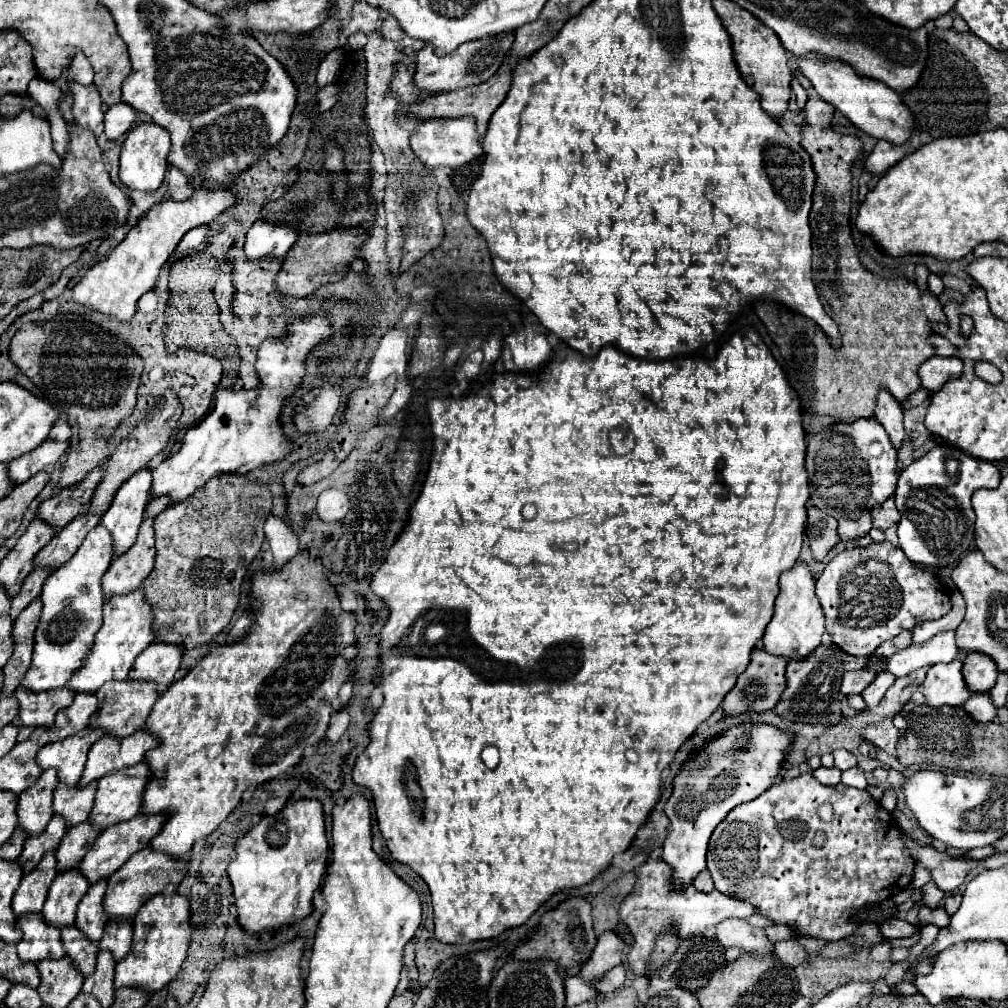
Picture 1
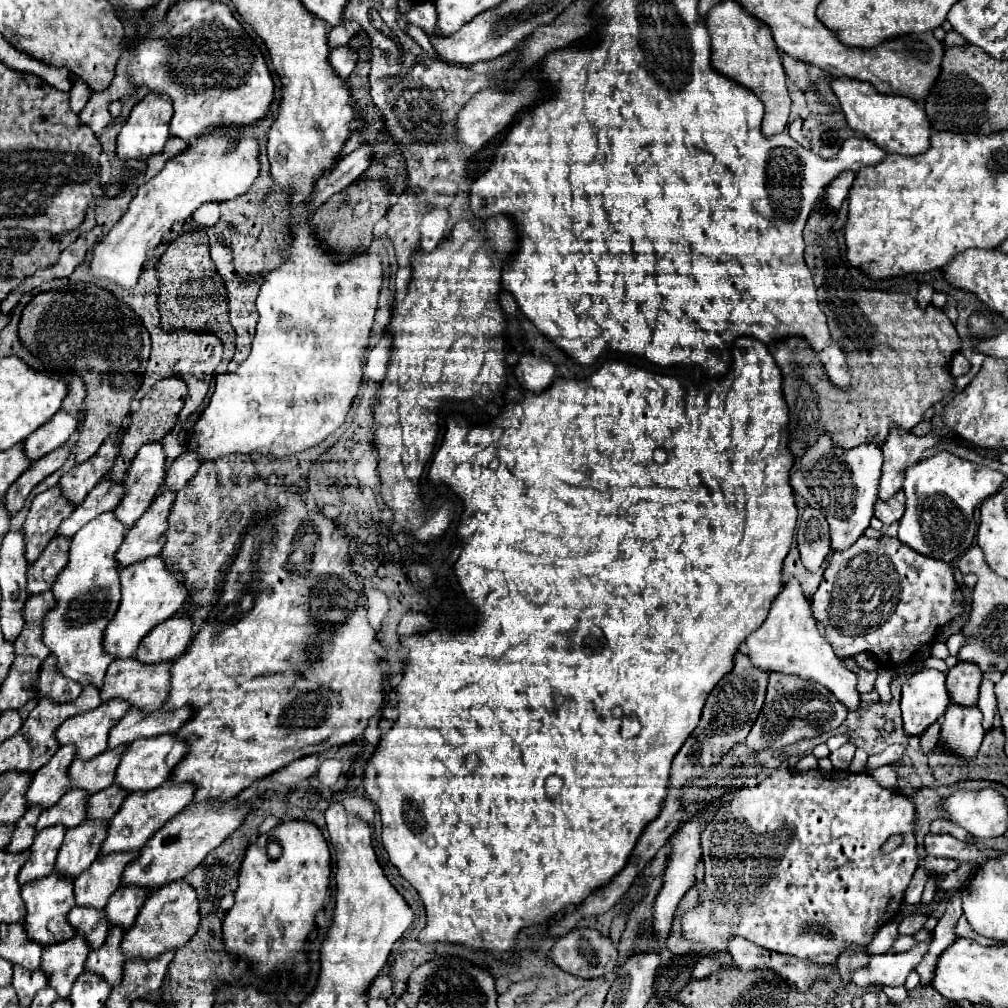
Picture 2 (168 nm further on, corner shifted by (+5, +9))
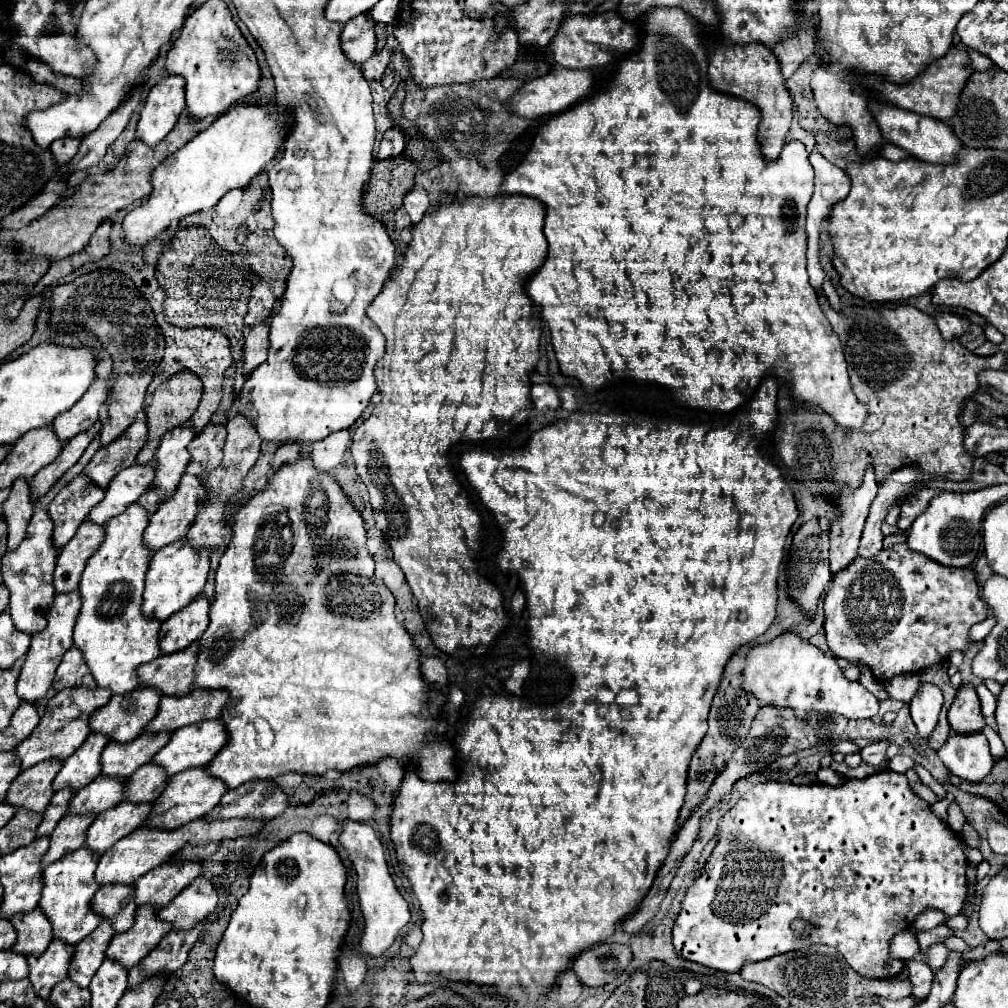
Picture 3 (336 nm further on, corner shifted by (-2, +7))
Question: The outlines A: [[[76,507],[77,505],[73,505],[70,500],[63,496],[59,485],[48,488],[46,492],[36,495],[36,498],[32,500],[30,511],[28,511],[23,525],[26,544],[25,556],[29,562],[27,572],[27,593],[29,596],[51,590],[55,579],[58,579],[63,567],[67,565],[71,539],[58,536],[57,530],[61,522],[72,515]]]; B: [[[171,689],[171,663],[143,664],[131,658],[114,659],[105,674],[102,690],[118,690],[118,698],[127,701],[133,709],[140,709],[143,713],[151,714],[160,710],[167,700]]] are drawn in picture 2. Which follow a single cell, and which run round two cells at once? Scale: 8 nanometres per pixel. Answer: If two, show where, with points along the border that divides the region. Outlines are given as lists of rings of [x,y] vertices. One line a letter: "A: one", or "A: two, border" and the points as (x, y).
A: two, border (57, 535), (43, 548), (39, 556), (29, 564)
B: one

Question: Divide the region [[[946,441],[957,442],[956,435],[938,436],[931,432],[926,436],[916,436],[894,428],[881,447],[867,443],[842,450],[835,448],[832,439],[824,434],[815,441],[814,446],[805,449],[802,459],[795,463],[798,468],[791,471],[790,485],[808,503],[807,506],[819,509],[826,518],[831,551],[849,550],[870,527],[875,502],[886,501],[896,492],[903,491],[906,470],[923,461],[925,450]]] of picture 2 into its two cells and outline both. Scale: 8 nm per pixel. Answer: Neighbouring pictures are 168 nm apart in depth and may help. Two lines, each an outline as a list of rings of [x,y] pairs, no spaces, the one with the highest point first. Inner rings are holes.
[[[894,428],[886,443],[881,446],[883,466],[880,483],[878,483],[877,501],[886,501],[896,495],[896,492],[903,491],[906,470],[923,461],[922,455],[925,450],[946,441],[957,442],[956,435],[950,433],[938,436],[931,432],[926,436],[916,436]]]
[[[826,434],[815,441],[814,446],[805,449],[801,460],[795,463],[798,468],[791,471],[790,485],[794,492],[801,495],[811,508],[819,509],[829,524],[829,542],[831,551],[849,550],[865,530],[870,527],[874,517],[874,505],[878,498],[878,483],[882,475],[883,453],[874,443],[856,446],[849,450],[837,449]]]

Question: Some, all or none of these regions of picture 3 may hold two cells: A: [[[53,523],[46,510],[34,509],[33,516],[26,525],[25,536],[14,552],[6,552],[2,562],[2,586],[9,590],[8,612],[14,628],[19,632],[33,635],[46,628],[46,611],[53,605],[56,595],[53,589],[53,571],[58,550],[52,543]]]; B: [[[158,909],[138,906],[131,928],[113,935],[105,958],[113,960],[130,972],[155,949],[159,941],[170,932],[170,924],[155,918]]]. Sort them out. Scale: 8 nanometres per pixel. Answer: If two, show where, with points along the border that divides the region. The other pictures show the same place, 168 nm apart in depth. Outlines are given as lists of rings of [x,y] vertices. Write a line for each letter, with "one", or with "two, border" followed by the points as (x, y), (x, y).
A: one
B: one

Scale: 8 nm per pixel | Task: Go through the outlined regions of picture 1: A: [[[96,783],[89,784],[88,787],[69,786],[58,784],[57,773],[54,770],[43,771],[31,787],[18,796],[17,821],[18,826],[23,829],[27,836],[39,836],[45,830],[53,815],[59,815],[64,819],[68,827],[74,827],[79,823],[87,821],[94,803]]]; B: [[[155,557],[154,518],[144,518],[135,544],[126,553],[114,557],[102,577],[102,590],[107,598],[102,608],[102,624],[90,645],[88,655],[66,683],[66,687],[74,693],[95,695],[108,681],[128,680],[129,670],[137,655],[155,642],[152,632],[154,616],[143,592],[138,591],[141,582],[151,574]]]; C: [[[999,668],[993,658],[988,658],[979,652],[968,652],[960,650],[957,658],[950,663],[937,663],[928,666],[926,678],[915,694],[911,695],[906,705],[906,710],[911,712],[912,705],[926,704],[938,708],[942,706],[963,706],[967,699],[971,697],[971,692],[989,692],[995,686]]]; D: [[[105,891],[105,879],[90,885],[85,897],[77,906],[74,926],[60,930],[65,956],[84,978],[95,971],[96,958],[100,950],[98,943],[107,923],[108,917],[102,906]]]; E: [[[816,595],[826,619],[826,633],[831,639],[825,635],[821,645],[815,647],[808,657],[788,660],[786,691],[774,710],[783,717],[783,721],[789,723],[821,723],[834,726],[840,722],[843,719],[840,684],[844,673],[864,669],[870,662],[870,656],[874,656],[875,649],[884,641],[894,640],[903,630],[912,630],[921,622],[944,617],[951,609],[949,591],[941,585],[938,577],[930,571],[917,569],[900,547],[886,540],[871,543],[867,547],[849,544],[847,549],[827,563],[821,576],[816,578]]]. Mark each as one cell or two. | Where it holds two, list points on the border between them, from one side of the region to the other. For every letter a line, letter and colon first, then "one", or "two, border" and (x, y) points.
A: two, border (57, 783), (53, 790), (51, 801), (51, 810), (54, 814)
B: two, border (137, 590), (132, 589), (125, 594), (117, 594), (107, 599)
C: two, border (967, 651), (963, 659), (962, 677), (972, 691)
D: two, border (73, 926), (80, 930), (91, 942), (97, 944)
E: two, border (831, 639), (848, 654), (869, 656)

